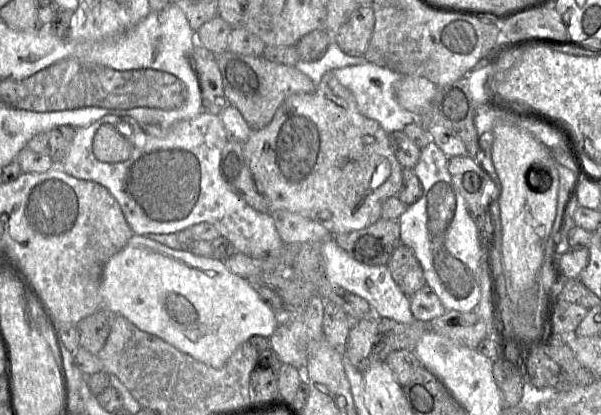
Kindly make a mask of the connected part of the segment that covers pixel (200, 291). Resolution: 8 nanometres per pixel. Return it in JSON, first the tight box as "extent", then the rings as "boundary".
{"extent":[100,235,280,368],"boundary":[[[133,235],[125,247],[107,261],[103,268],[100,294],[102,297],[101,309],[105,309],[112,315],[121,315],[125,317],[140,330],[164,340],[179,351],[188,354],[194,359],[213,368],[221,368],[235,349],[252,336],[270,338],[280,325],[278,314],[261,299],[250,282],[232,273],[224,265],[224,262],[213,258],[196,256],[187,250],[175,250],[140,235]]]}

